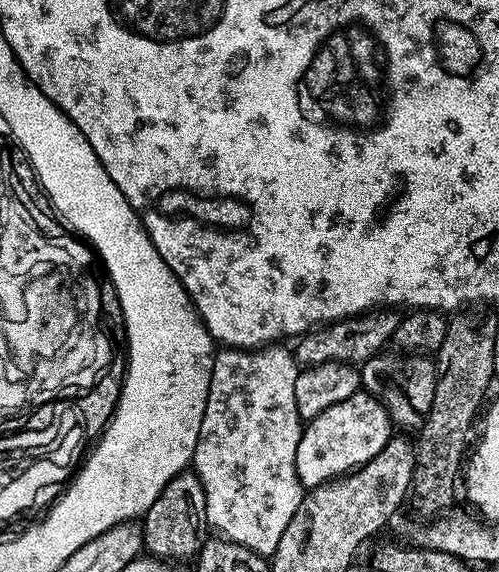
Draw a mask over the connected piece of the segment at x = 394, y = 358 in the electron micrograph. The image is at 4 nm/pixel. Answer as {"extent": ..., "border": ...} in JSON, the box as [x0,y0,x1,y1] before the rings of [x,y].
{"extent":[361,352,438,432],"border":[[[383,352],[361,363],[362,390],[381,400],[395,427],[403,426],[414,432],[421,427],[423,418],[432,408],[432,396],[436,396],[438,367],[433,357],[424,354],[393,353]]]}

